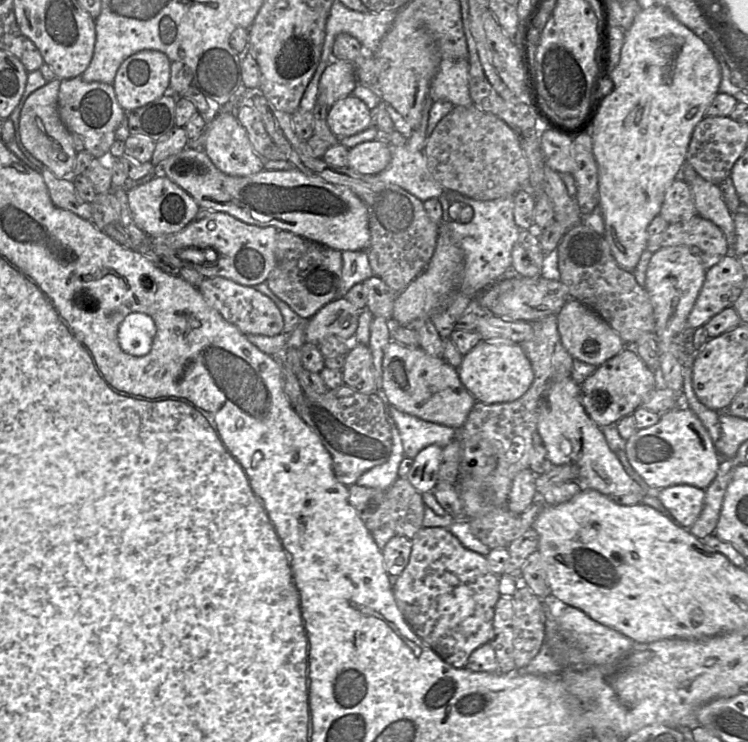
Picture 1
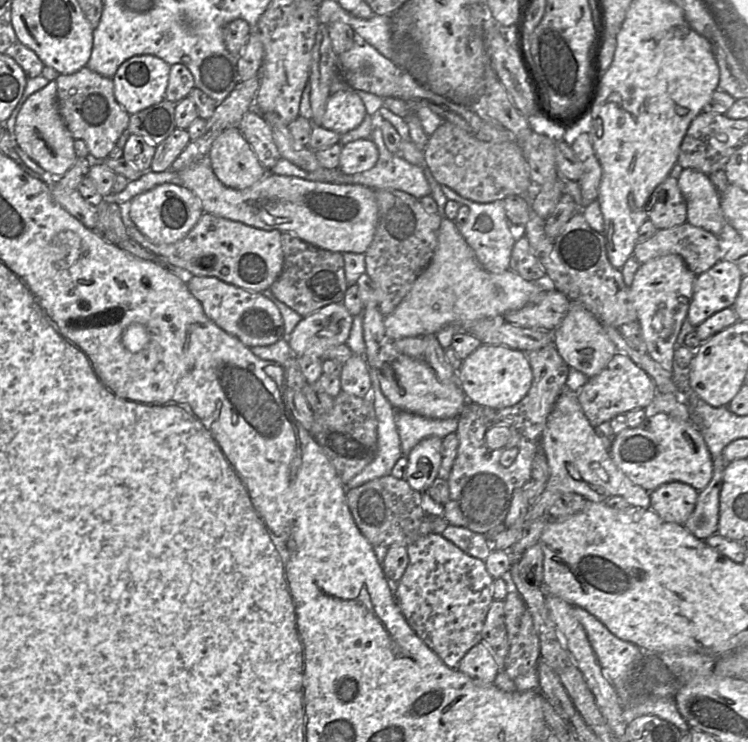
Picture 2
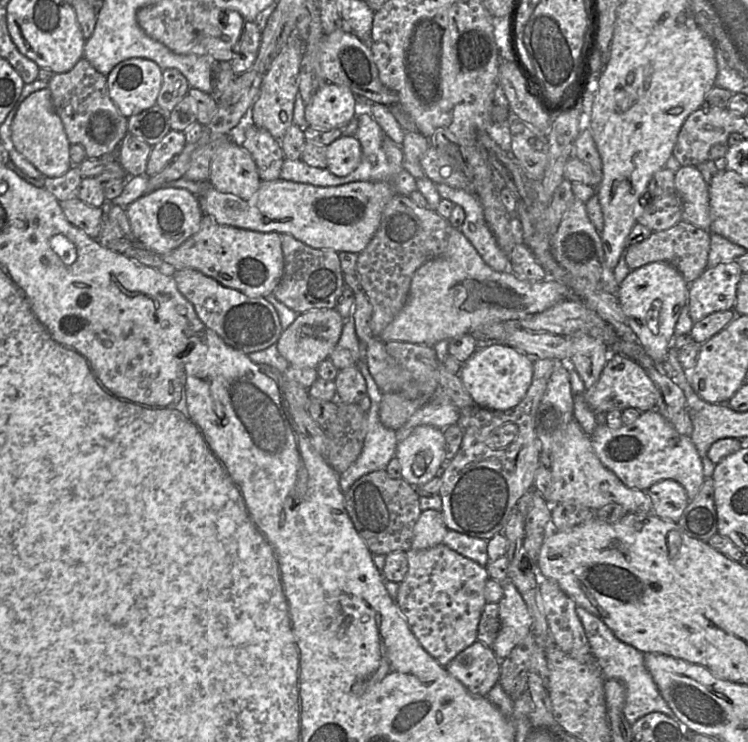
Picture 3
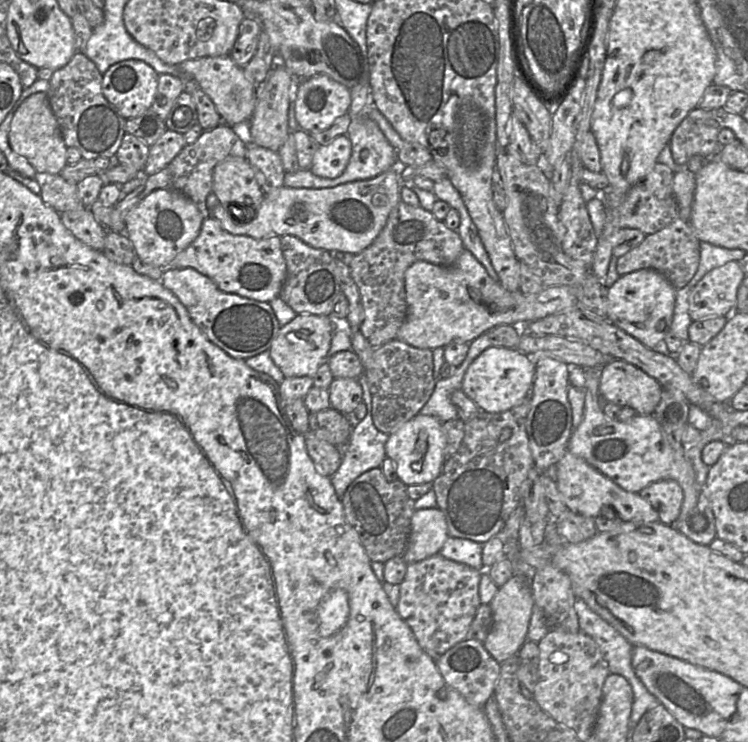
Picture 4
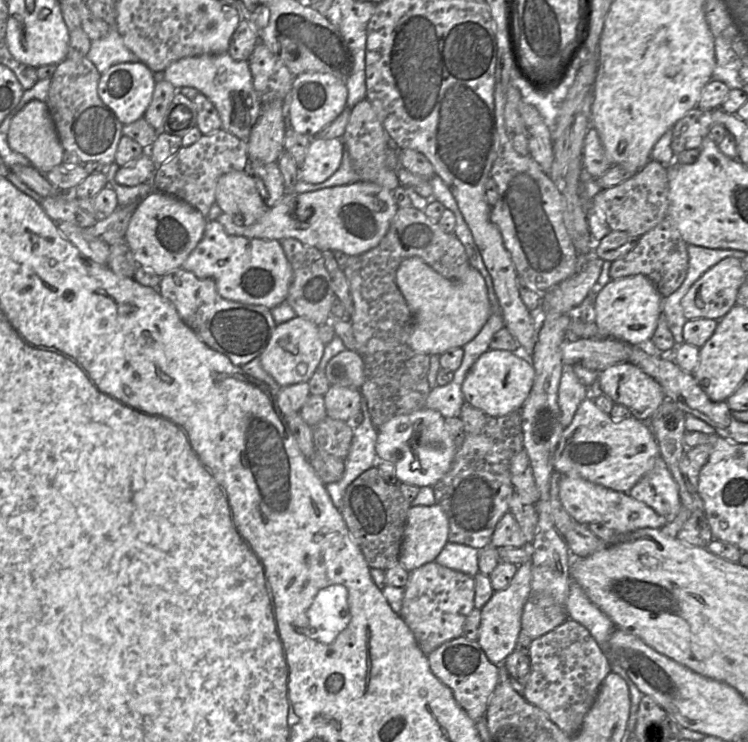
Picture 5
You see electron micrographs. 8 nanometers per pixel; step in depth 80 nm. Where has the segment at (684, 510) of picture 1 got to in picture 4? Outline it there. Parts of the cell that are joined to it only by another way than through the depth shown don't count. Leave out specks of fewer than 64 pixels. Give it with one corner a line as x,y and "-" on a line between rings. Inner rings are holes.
665,479
653,482
638,493
657,511
661,523
671,525
678,519
684,494
675,480

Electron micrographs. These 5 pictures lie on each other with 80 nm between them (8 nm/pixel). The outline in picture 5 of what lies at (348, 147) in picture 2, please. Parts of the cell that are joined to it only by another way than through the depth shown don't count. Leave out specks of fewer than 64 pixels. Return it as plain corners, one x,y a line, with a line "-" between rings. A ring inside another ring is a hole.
311,138
304,162
298,167
298,180
311,184
327,180
339,168
343,149
341,138

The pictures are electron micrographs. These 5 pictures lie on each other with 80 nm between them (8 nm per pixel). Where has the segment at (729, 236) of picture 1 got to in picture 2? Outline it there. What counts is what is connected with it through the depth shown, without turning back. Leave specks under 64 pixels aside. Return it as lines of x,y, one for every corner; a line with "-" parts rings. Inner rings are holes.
685,168
677,179
687,205
687,223
720,234
725,217
721,210
720,193
703,172

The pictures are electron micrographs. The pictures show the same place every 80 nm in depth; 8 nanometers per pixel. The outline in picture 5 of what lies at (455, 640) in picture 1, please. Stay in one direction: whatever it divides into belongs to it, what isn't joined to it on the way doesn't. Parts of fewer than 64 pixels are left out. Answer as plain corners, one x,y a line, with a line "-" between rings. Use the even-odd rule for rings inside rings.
436,561
409,572
400,616
425,655
441,644
462,636
465,620
474,609
474,596
474,577
441,566

